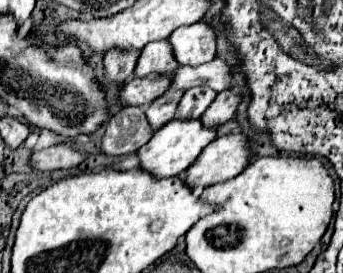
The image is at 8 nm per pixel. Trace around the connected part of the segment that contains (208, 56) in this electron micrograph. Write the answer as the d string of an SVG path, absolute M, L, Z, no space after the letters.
M195 22L191 26L177 28L169 36L173 56L179 64L199 66L215 58L215 32L205 22Z

